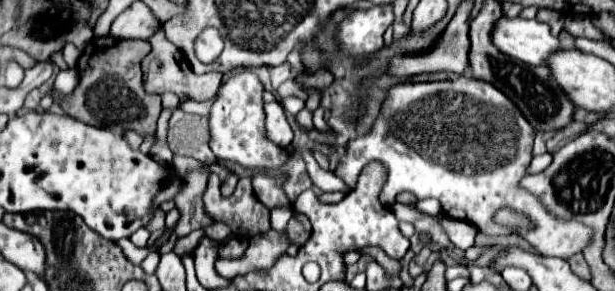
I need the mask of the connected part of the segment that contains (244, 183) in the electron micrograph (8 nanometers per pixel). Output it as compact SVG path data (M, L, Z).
M212 174L204 194L204 206L216 222L228 224L234 234L256 236L268 230L266 206L254 196L252 182L246 176L238 180L236 192L230 198L224 198L216 186L216 174Z

